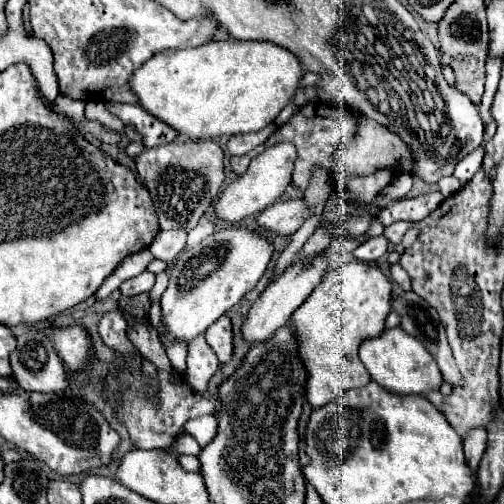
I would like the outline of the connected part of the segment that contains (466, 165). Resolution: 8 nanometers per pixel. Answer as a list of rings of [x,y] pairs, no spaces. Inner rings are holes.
[[[483,140],[483,144],[477,146],[477,148],[473,150],[473,154],[465,156],[465,158],[455,166],[453,176],[455,176],[461,184],[465,184],[465,182],[477,172],[477,168],[481,166],[481,158],[483,158],[483,154],[485,154],[485,144],[487,144],[487,140]]]

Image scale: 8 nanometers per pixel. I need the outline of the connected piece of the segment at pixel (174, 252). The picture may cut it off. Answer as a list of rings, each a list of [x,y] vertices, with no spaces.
[[[183,230],[159,232],[157,238],[155,238],[155,242],[149,246],[149,250],[159,260],[175,262],[175,258],[179,256],[179,252],[183,252],[183,248],[185,248],[185,240],[187,240],[187,234]]]

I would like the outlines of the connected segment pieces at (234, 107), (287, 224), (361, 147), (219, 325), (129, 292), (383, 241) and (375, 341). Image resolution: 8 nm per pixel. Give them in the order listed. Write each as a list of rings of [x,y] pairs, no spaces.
[[[211,40],[197,48],[183,48],[161,52],[153,56],[137,74],[131,76],[129,84],[141,100],[141,106],[157,116],[159,120],[173,126],[179,134],[191,136],[193,140],[233,136],[261,130],[271,124],[277,114],[293,100],[295,90],[303,78],[303,66],[295,54],[273,44],[273,42],[241,42],[241,40]]]
[[[297,196],[291,200],[279,200],[273,206],[265,208],[257,216],[257,224],[261,230],[273,230],[285,236],[291,236],[307,218],[311,216],[305,196]]]
[[[353,110],[355,118],[359,118],[359,132],[345,144],[339,148],[339,152],[335,154],[335,166],[337,166],[337,180],[339,184],[345,184],[347,178],[357,178],[363,174],[373,174],[377,170],[381,170],[383,166],[401,166],[401,174],[411,174],[413,172],[413,164],[415,164],[415,156],[409,154],[409,148],[403,144],[401,136],[397,132],[393,132],[387,126],[381,124],[371,124],[365,122],[359,114],[359,110]]]
[[[223,314],[213,326],[209,326],[205,336],[207,336],[207,344],[213,348],[219,362],[221,364],[229,362],[233,356],[233,326],[229,316]]]
[[[145,270],[145,272],[141,272],[139,276],[125,280],[125,282],[119,286],[119,290],[121,290],[123,296],[129,298],[129,296],[137,296],[137,294],[149,292],[153,284],[155,284],[155,274],[149,272],[149,270]]]
[[[381,234],[381,236],[369,238],[367,242],[363,242],[359,248],[355,248],[353,254],[355,254],[357,260],[375,262],[375,260],[379,260],[387,250],[389,250],[389,242],[387,242],[387,238]]]
[[[401,328],[385,330],[381,336],[365,340],[359,348],[359,358],[363,366],[369,370],[371,378],[397,396],[425,396],[431,390],[439,390],[443,384],[443,376],[433,356],[425,350],[421,342],[417,342],[417,338],[403,332]]]

